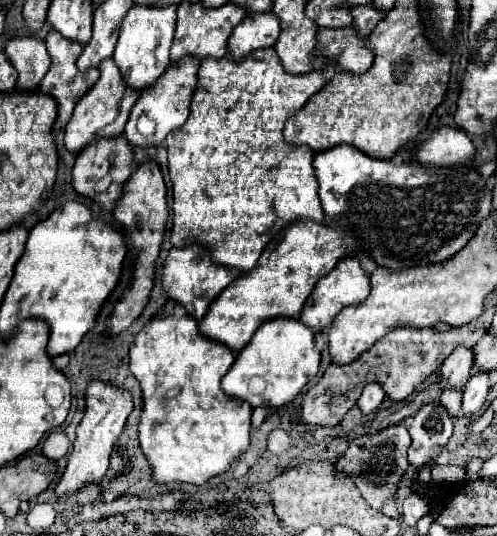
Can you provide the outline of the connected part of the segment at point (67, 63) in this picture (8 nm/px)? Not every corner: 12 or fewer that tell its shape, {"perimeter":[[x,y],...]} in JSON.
{"perimeter":[[49,31],[51,67],[39,91],[57,99],[55,127],[67,125],[75,103],[99,71],[75,67],[83,45]]}

